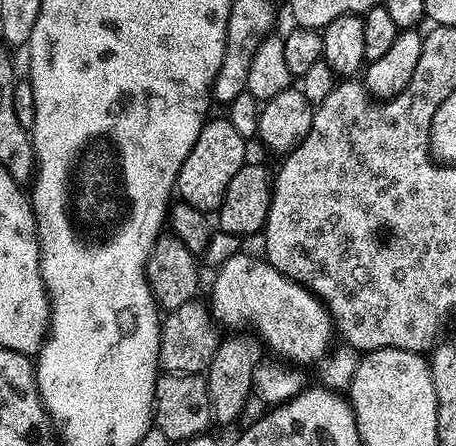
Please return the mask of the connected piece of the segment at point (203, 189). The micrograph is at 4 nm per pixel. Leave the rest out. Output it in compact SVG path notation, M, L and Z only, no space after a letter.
M208 120L201 135L197 135L197 143L193 143L193 151L189 151L185 163L181 163L177 182L178 196L198 209L218 210L221 199L225 199L225 187L229 187L233 175L237 175L239 168L248 160L247 145L248 142L229 120Z

